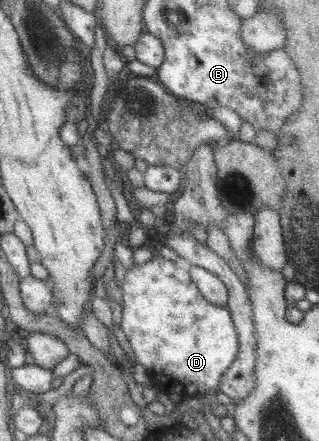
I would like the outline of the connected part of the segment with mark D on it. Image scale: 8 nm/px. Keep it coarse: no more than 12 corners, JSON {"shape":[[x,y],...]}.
{"shape":[[156,254],[124,278],[137,360],[167,393],[215,393],[229,307]]}

